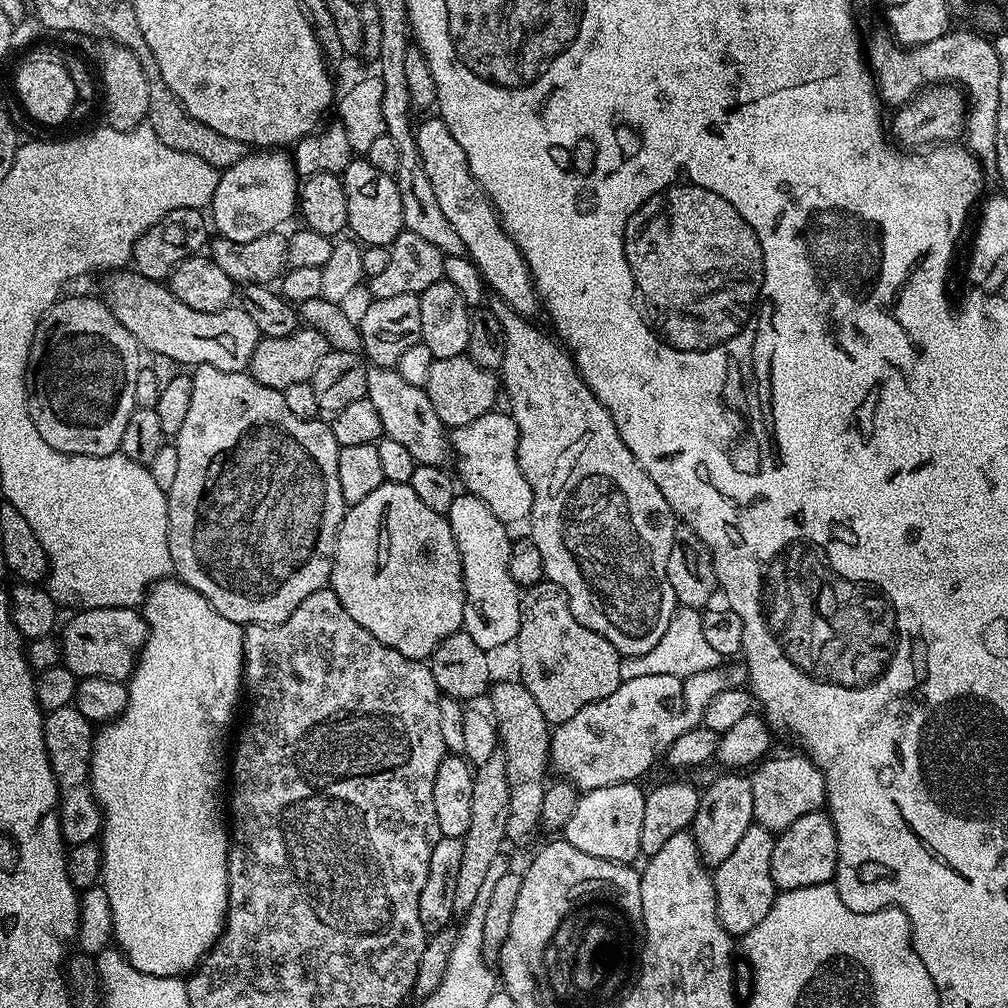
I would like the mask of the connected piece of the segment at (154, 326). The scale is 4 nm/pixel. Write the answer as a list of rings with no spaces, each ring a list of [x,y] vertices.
[[[135,270],[113,271],[107,280],[106,303],[109,310],[122,326],[126,326],[126,330],[130,330],[145,353],[152,356],[166,354],[166,358],[174,358],[181,366],[205,364],[227,372],[247,369],[254,348],[262,337],[243,307],[229,306],[220,312],[190,310],[186,302],[178,302],[171,287],[146,278]]]

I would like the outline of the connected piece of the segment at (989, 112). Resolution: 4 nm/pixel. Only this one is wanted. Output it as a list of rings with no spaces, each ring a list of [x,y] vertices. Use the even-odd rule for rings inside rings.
[[[881,30],[872,38],[872,46],[868,52],[876,69],[880,99],[885,105],[899,106],[908,103],[917,92],[933,84],[954,84],[959,86],[966,97],[966,147],[980,161],[988,166],[996,159],[996,143],[998,142],[998,81],[1002,79],[1002,66],[998,62],[996,45],[987,35],[976,32],[955,32],[949,30],[942,38],[934,38],[934,42],[901,46],[891,32]]]

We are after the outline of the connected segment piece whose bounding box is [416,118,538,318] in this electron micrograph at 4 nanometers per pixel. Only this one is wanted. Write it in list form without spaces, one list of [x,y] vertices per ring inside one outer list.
[[[433,118],[433,120],[419,121],[418,127],[416,128],[416,141],[418,142],[418,154],[422,154],[422,162],[426,166],[426,174],[430,177],[430,186],[434,186],[434,194],[438,194],[438,202],[442,206],[442,214],[446,214],[446,218],[449,219],[450,224],[454,226],[454,230],[458,230],[458,236],[462,238],[464,243],[465,253],[471,255],[472,261],[478,266],[478,270],[484,276],[485,285],[489,289],[492,288],[497,292],[499,299],[505,304],[509,304],[512,309],[514,309],[518,314],[527,316],[529,318],[535,317],[535,312],[537,308],[538,312],[538,297],[536,295],[536,281],[532,279],[532,271],[528,269],[528,264],[524,261],[524,255],[518,250],[518,246],[515,242],[508,236],[508,231],[504,228],[503,224],[500,222],[500,214],[496,211],[495,206],[492,205],[492,199],[488,197],[487,192],[485,192],[484,187],[482,187],[474,178],[474,174],[470,172],[470,166],[466,162],[466,154],[462,150],[462,146],[458,146],[458,138],[454,138],[454,134],[450,134],[450,130],[446,126],[446,122],[439,118]]]

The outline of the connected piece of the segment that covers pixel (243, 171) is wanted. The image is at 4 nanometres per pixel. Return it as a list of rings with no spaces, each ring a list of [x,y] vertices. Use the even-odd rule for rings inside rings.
[[[256,150],[242,157],[233,168],[221,171],[210,205],[210,224],[225,240],[254,242],[267,232],[277,231],[297,212],[298,177],[291,155],[284,150]]]

